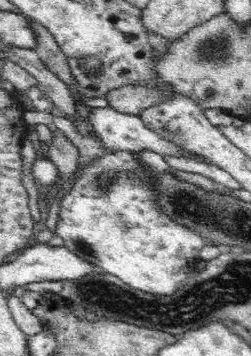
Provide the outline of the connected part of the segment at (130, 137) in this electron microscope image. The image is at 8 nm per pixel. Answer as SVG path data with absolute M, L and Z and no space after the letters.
M90 108L88 113L88 119L93 126L94 134L99 137L105 150L127 150L130 152L139 152L143 150L154 151L159 155L174 155L177 157L190 157L195 160L210 163L208 159L192 153L192 151L186 151L180 145L175 145L169 142L169 140L159 136L155 131L145 126L145 123L139 116L129 115L121 113L113 108Z

